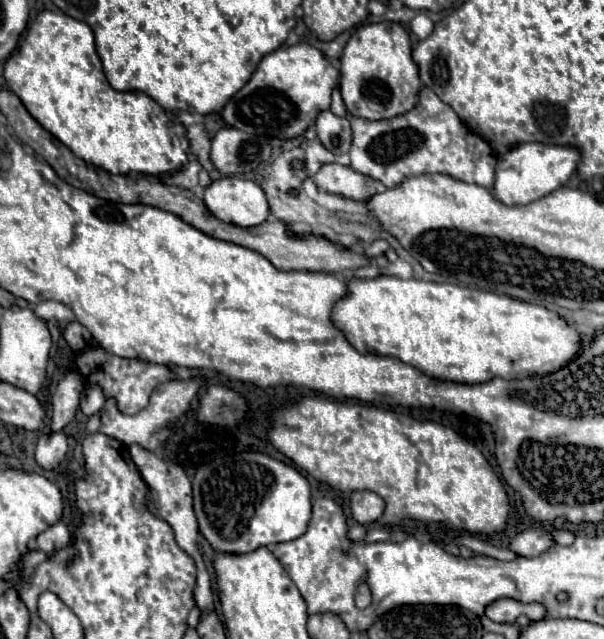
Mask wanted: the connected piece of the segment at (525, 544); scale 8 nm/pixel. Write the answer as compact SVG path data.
M530 529L530 531L522 531L518 533L512 543L510 543L510 549L522 557L536 557L544 551L548 551L550 547L554 547L556 541L552 539L552 533L550 529Z

